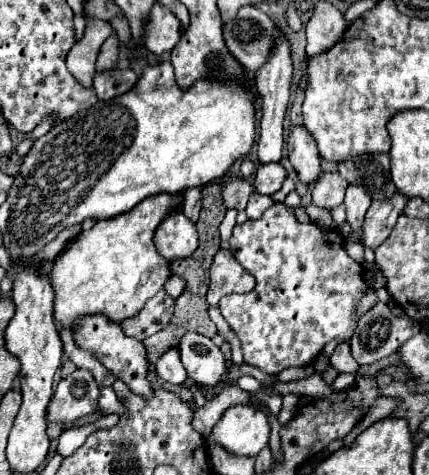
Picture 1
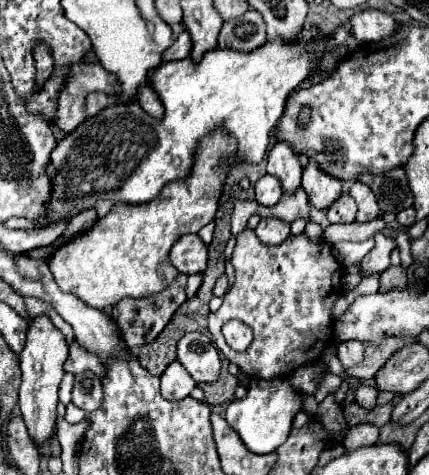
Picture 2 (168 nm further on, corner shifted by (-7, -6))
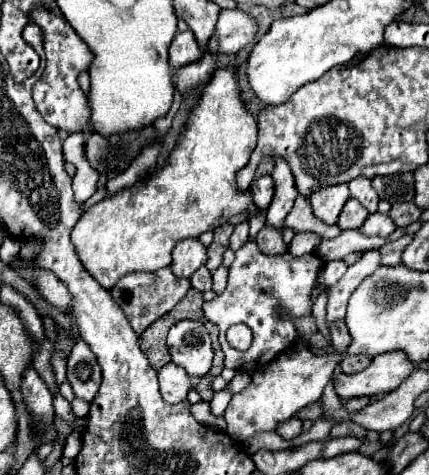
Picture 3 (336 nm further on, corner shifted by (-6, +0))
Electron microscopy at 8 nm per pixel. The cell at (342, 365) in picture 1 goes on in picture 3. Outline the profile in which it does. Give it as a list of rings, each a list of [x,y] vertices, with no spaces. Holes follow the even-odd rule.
[[[343,320],[331,324],[329,328],[329,334],[331,334],[331,346],[335,352],[347,352],[347,348],[351,346],[351,336],[349,336],[349,330],[345,326]]]

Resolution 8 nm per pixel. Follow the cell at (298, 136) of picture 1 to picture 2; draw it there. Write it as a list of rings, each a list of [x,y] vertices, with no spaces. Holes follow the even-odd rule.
[[[308,162],[302,174],[302,188],[308,194],[308,200],[318,210],[328,210],[336,198],[342,196],[342,182],[324,174],[316,162]]]

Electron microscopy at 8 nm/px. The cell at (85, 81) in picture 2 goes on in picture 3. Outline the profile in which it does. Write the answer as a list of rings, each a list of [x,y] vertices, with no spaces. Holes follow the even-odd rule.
[[[37,8],[31,12],[31,22],[39,24],[45,34],[45,56],[47,56],[47,66],[43,70],[43,76],[37,80],[33,88],[33,100],[39,112],[43,112],[43,118],[55,126],[61,132],[85,132],[89,128],[89,118],[91,118],[87,96],[83,94],[79,86],[79,74],[87,72],[91,62],[93,62],[93,52],[89,46],[75,34],[71,24],[67,24],[65,18],[45,10]]]

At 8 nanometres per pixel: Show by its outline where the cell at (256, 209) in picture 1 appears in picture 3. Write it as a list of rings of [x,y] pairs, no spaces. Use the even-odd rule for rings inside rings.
[[[265,224],[265,226],[259,230],[255,242],[257,242],[259,250],[261,250],[261,252],[267,252],[267,254],[279,254],[279,252],[285,252],[285,250],[287,250],[287,246],[285,246],[285,242],[283,242],[281,230],[279,230],[279,228],[273,228],[273,226],[269,226],[269,224]]]

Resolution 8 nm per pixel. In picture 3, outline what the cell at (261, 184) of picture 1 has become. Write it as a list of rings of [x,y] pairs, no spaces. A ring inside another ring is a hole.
[[[269,174],[259,176],[253,184],[251,184],[251,196],[253,202],[257,204],[257,208],[269,208],[271,200],[273,200],[273,180]]]

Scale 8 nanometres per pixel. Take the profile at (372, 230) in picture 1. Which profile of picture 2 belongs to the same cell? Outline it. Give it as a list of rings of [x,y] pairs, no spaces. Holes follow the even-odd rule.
[[[376,234],[376,248],[366,254],[360,262],[360,274],[362,276],[370,276],[370,274],[380,274],[382,270],[386,270],[390,266],[390,252],[396,246],[394,240],[390,240],[384,234]]]

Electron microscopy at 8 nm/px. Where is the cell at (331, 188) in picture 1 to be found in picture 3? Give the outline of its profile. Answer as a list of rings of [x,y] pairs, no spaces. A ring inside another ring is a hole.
[[[349,198],[347,204],[343,206],[341,214],[339,214],[339,220],[337,220],[337,226],[341,230],[347,230],[347,228],[359,228],[365,218],[369,216],[369,212],[355,200],[355,198]]]

